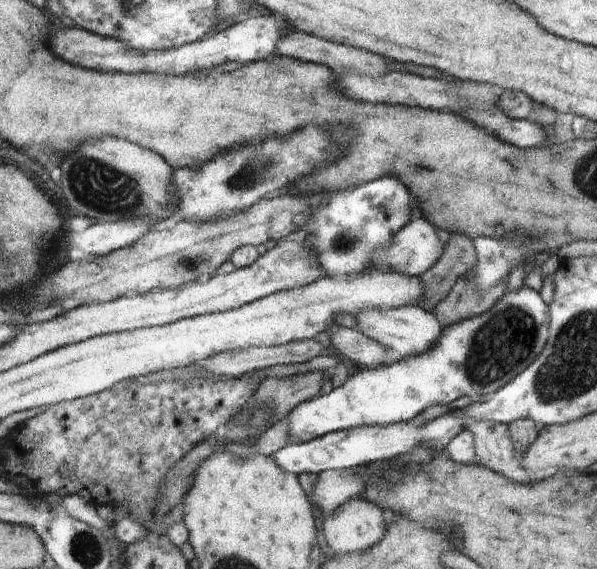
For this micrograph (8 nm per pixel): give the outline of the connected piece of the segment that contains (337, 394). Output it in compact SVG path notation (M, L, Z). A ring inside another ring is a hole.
M525 286L508 291L482 315L458 321L450 327L444 327L441 339L426 353L403 357L399 362L376 367L376 369L358 371L356 375L349 377L342 387L332 389L328 395L316 397L294 407L288 413L290 439L296 443L308 442L331 432L406 422L418 417L420 413L429 409L430 405L447 406L460 397L473 398L488 393L492 394L501 389L502 385L510 384L514 377L520 375L524 369L529 368L537 360L548 340L548 321L550 321L548 307L538 292Z

